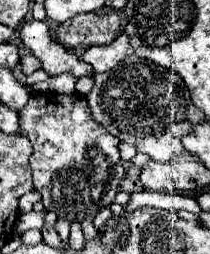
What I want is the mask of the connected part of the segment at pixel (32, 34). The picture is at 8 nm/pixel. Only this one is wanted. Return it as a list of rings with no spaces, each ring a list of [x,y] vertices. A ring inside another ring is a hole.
[[[26,20],[20,36],[22,36],[22,42],[30,48],[30,52],[34,56],[38,56],[38,60],[42,62],[42,70],[46,70],[50,76],[58,76],[62,72],[72,74],[76,78],[94,76],[92,66],[78,60],[62,44],[58,44],[50,38],[46,22]]]

